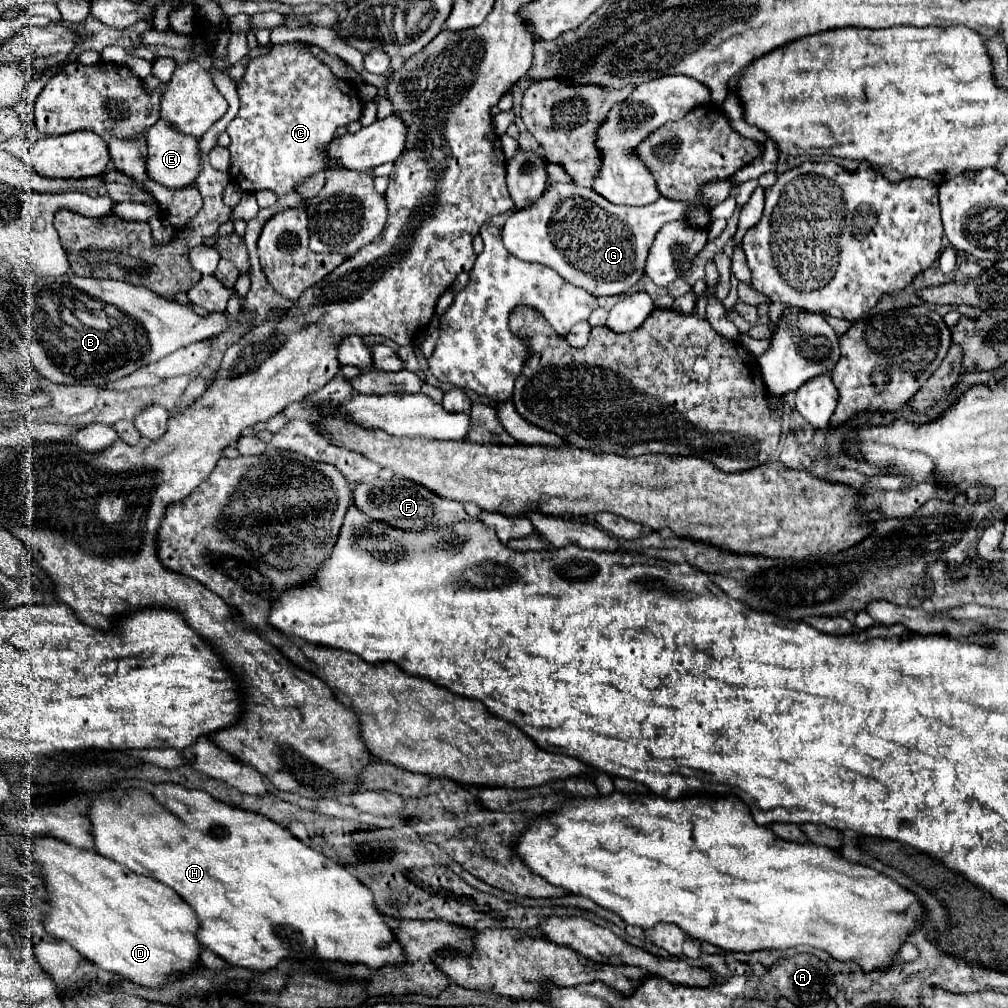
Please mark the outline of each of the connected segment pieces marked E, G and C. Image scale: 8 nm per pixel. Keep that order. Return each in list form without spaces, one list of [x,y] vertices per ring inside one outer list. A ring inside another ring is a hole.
[[[159,120],[157,124],[153,124],[149,128],[145,138],[147,138],[147,146],[149,146],[147,172],[149,172],[149,176],[153,176],[155,182],[165,184],[167,188],[173,188],[173,190],[195,184],[197,176],[203,170],[203,162],[201,162],[199,144],[193,136],[181,136],[173,128],[169,128],[169,122]]]
[[[549,184],[541,198],[527,208],[515,210],[505,226],[503,226],[503,244],[505,248],[525,260],[525,262],[537,262],[543,266],[553,268],[561,278],[571,282],[573,286],[585,288],[593,296],[613,296],[613,294],[625,294],[629,292],[639,278],[643,276],[645,258],[647,252],[655,240],[655,234],[669,222],[679,220],[685,216],[685,206],[677,200],[659,198],[657,202],[649,206],[615,206],[591,188],[579,188],[575,184]]]
[[[301,42],[275,44],[269,54],[251,58],[245,76],[237,82],[237,96],[241,102],[239,114],[227,126],[227,134],[231,138],[229,176],[233,176],[243,192],[271,190],[279,198],[297,192],[299,182],[325,170],[325,148],[329,146],[329,140],[333,140],[341,126],[359,120],[363,112],[357,88],[347,84],[343,78],[337,78],[331,68],[311,56]]]

